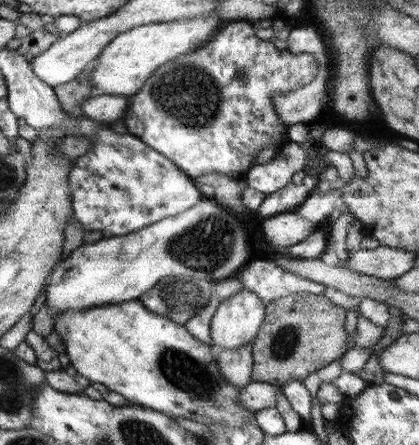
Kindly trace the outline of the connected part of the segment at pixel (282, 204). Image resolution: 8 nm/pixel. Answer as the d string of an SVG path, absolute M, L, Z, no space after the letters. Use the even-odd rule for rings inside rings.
M293 183L288 184L281 190L267 195L257 208L258 216L266 219L278 213L296 210L307 200L310 193L308 188L302 184L300 186Z

